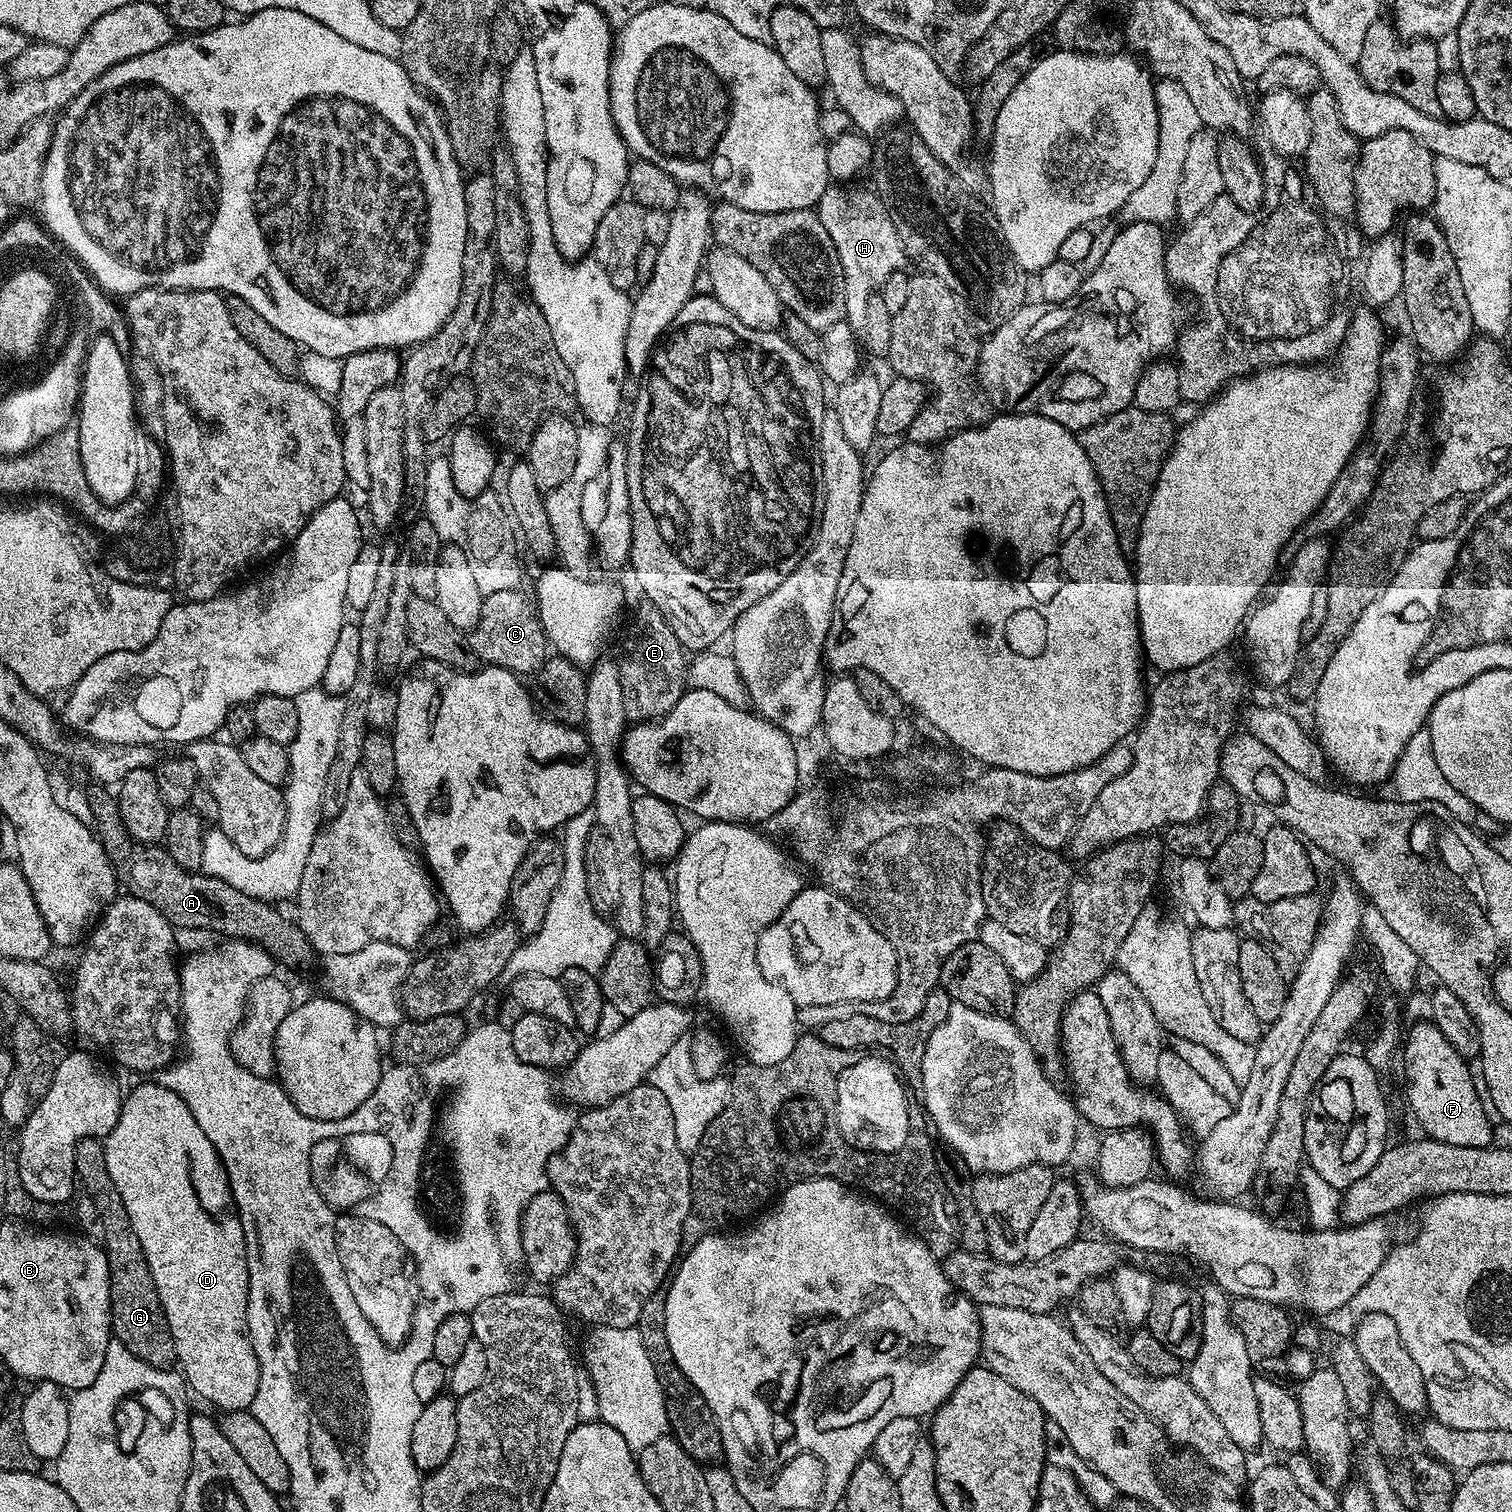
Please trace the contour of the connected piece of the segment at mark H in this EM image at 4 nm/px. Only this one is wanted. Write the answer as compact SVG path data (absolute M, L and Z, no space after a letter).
M833 183L814 206L816 216L826 226L826 234L830 238L832 247L836 249L838 272L842 277L842 292L849 305L863 306L874 294L874 289L883 284L890 274L901 271L905 267L906 257L904 247L898 238L898 230L894 230L894 222L890 222L888 211L880 202L875 191L867 192L864 188L847 188L847 183Z

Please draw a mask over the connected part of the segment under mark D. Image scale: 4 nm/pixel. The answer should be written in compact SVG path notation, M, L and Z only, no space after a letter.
M159 1082L140 1084L132 1093L123 1097L121 1116L117 1125L110 1130L103 1139L106 1150L106 1170L118 1190L122 1194L122 1202L126 1206L126 1214L130 1214L130 1222L134 1226L134 1234L138 1234L138 1242L142 1242L142 1250L146 1254L146 1262L150 1266L150 1274L154 1278L154 1286L158 1290L158 1298L162 1302L162 1310L166 1314L166 1322L170 1326L170 1334L174 1338L174 1350L178 1361L179 1371L182 1373L187 1387L193 1393L197 1392L204 1400L209 1400L214 1407L220 1408L221 1413L242 1412L251 1409L254 1394L258 1394L258 1378L260 1367L258 1358L254 1354L252 1335L248 1332L248 1259L246 1258L246 1242L242 1222L236 1214L232 1202L232 1191L228 1181L228 1172L220 1156L214 1150L210 1138L202 1134L202 1126L194 1122L194 1114L190 1114L190 1106L182 1102L174 1090L162 1086Z

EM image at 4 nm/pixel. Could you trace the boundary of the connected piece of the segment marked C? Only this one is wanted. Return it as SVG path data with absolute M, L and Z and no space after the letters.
M520 588L514 590L498 590L494 594L485 596L482 602L482 614L478 622L470 629L468 644L474 650L477 661L493 668L509 668L517 674L534 674L544 665L550 655L548 637L544 634L544 627L540 624L540 618L533 601L523 596Z

